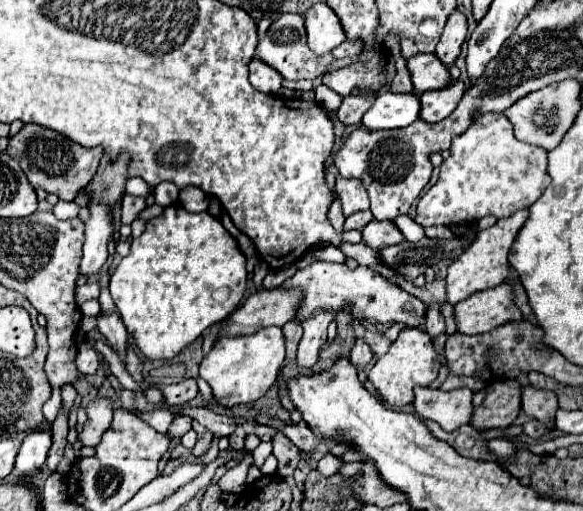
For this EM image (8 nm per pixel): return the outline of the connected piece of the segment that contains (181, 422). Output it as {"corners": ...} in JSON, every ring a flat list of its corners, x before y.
{"corners":[[176,416,176,420,170,424,170,428,168,428,168,434,172,436,172,438,176,438,176,436,182,436,182,434,186,434,188,430,192,428,192,418,190,416]]}

